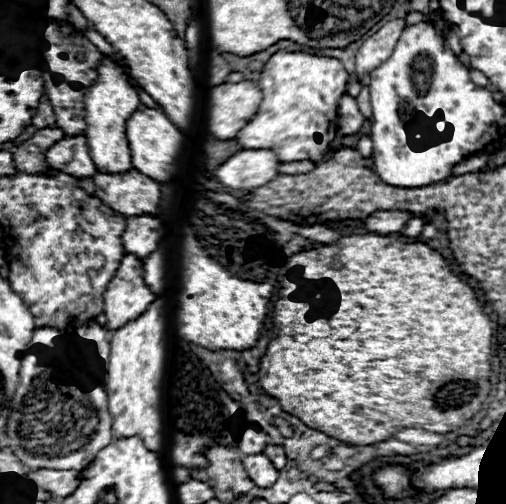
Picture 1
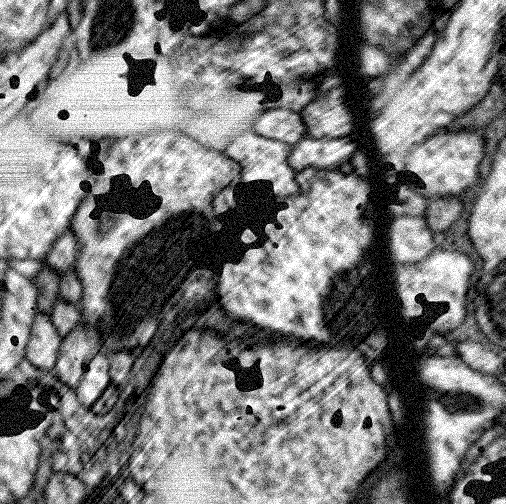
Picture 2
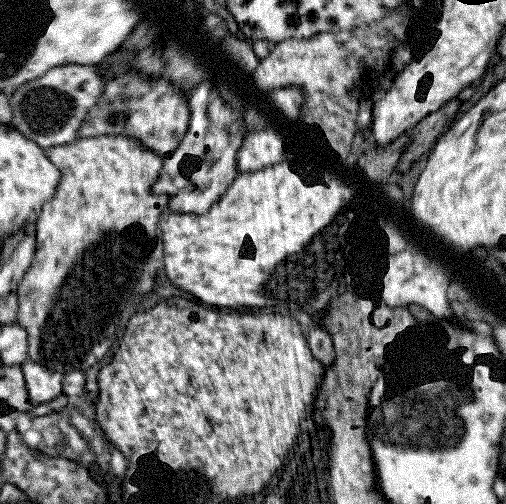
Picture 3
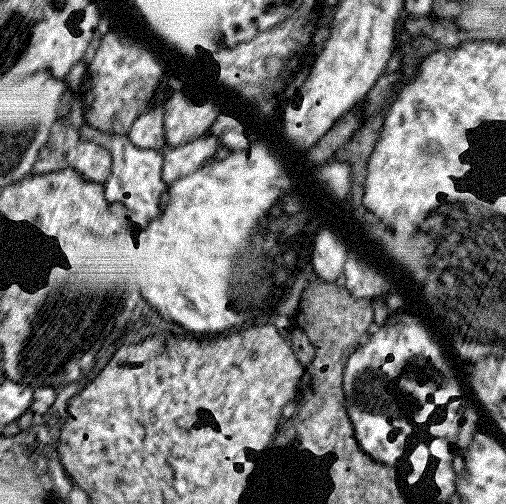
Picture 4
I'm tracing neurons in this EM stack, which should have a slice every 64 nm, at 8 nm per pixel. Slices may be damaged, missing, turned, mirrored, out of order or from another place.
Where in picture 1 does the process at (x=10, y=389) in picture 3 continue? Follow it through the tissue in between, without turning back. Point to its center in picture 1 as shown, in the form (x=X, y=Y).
(x=227, y=474)

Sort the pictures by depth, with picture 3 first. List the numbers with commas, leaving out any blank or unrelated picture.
3, 4, 2, 1

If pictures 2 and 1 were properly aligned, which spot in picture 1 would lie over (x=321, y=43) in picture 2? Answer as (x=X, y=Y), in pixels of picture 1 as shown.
(x=41, y=193)

